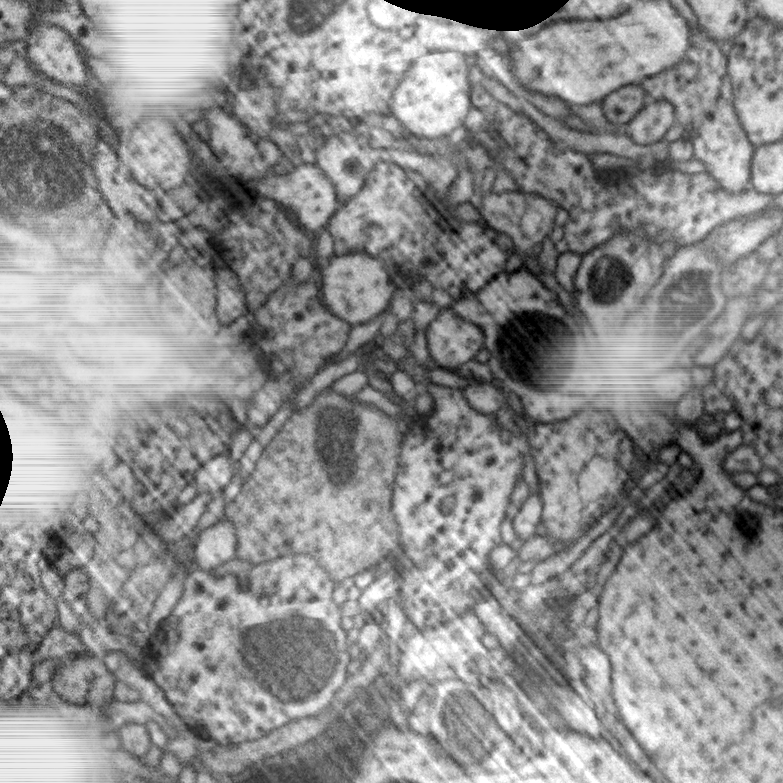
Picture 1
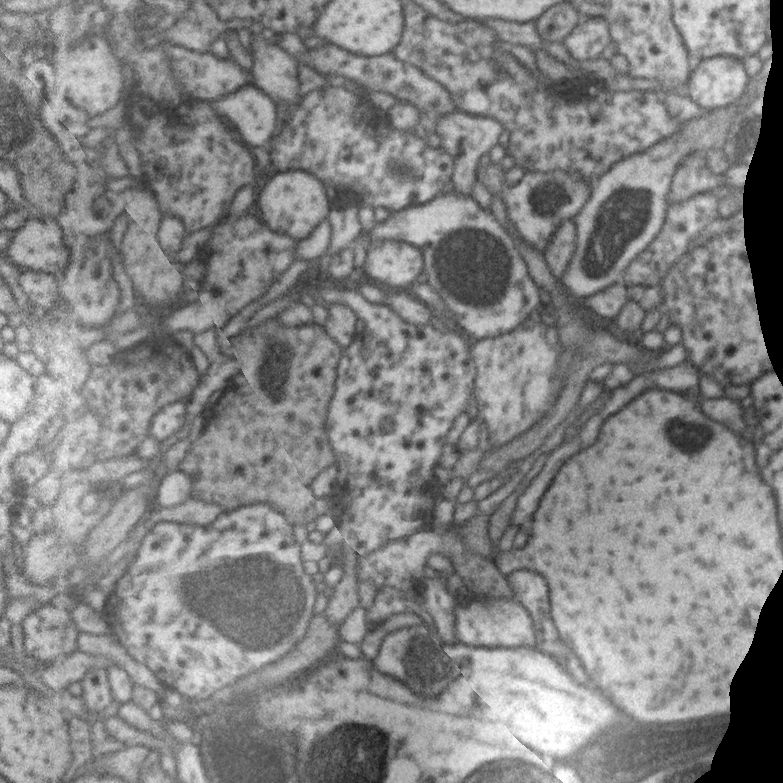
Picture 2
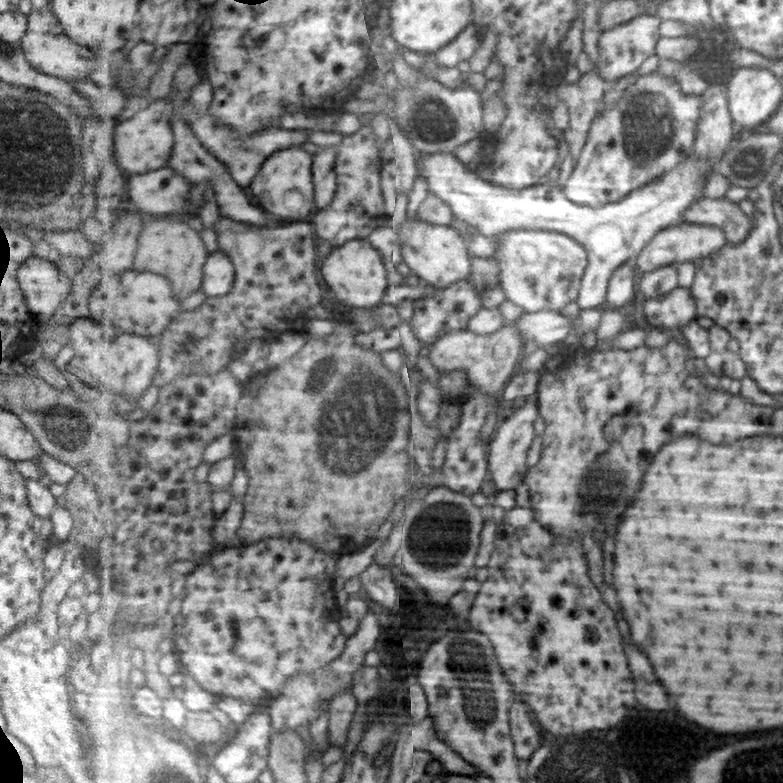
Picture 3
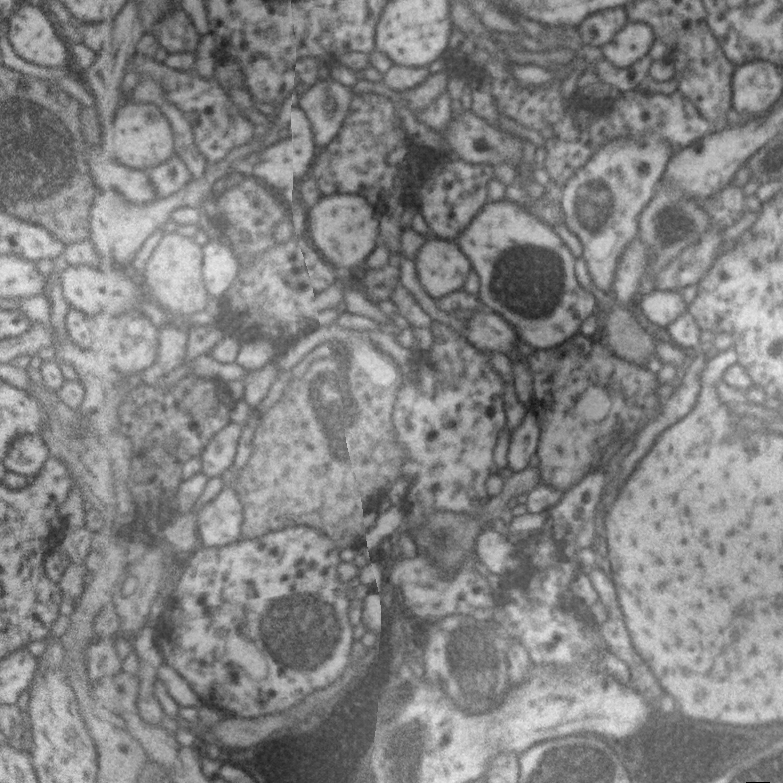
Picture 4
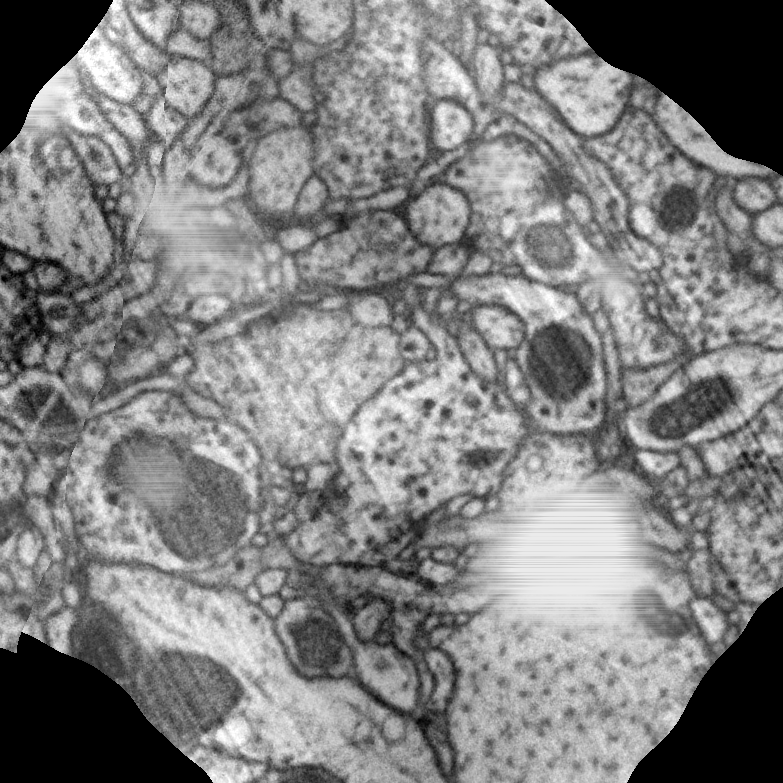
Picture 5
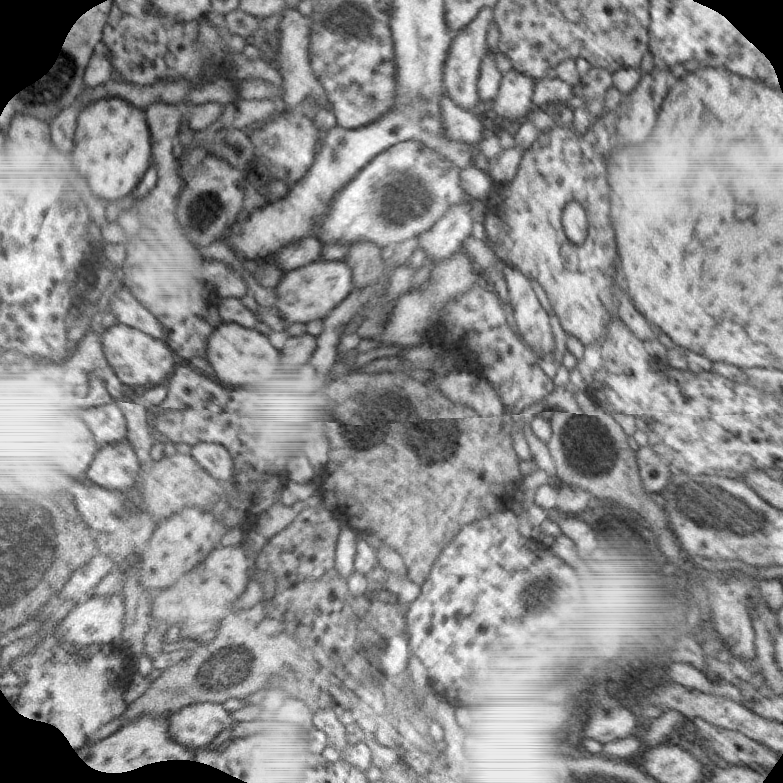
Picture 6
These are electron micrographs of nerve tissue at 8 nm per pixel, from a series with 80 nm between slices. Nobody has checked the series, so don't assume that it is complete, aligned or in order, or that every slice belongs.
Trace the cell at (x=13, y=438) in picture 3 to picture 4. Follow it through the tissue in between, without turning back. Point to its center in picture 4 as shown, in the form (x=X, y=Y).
(x=27, y=453)

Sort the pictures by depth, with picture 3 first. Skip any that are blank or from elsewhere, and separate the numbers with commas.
3, 6, 4, 1, 2, 5

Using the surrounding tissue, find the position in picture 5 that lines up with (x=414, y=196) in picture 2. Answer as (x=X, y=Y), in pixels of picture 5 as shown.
(x=545, y=274)

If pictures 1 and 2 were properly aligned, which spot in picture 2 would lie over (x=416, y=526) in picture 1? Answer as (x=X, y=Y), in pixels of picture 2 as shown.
(x=356, y=444)

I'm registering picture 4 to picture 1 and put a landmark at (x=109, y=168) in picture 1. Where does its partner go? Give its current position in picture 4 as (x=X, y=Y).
(x=93, y=151)

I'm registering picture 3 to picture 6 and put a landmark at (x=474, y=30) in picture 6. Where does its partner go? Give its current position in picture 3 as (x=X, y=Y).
(x=699, y=237)

